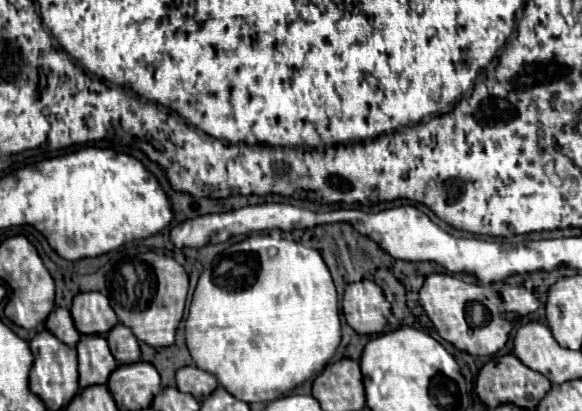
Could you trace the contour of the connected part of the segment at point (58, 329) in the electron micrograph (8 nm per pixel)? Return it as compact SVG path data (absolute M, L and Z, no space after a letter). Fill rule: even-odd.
M60 307L54 309L54 311L48 315L44 327L46 327L52 335L56 335L62 343L66 343L68 347L74 347L74 345L78 343L80 333L76 331L68 309L60 309Z

